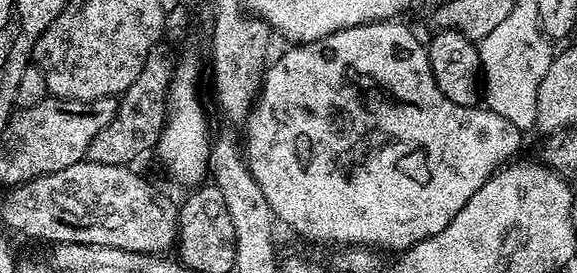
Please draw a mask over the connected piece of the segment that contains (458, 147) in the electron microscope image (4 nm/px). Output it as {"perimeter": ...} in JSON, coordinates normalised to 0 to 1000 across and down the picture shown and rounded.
{"perimeter":[[[697,77],[626,84],[622,99],[605,99],[539,158],[504,168],[504,187],[492,190],[477,231],[473,220],[463,242],[454,326],[433,396],[433,432],[425,440],[423,579],[437,648],[444,648],[444,670],[458,692],[458,722],[464,722],[468,777],[484,821],[497,817],[513,857],[544,890],[622,890],[627,905],[671,905],[681,927],[695,927],[742,868],[756,868],[756,853],[771,839],[783,795],[811,751],[811,722],[818,722],[818,707],[825,707],[825,692],[832,692],[832,678],[839,678],[858,626],[896,571],[891,564],[908,509],[906,484],[887,458],[887,443],[867,429],[867,414],[835,385],[806,392],[776,370],[756,311],[756,282],[745,249],[744,183],[700,88],[690,81]]]}

